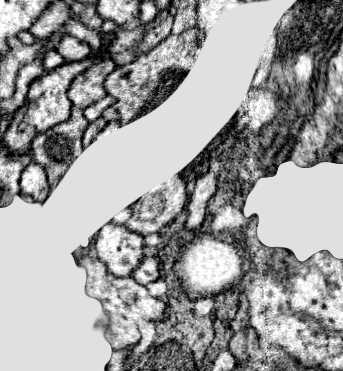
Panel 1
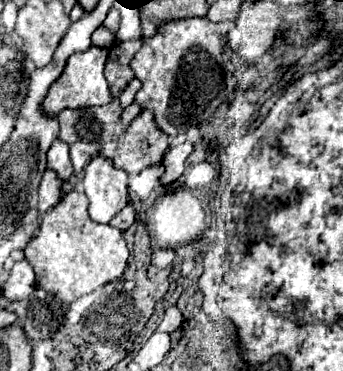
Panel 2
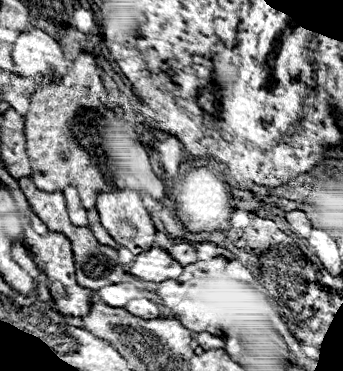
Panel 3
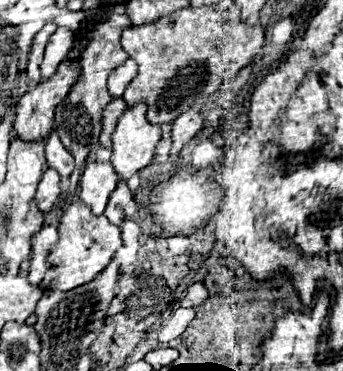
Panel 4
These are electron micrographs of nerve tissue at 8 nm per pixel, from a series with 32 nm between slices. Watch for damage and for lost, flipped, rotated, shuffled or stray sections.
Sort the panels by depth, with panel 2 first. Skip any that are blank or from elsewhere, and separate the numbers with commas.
2, 1, 3, 4

